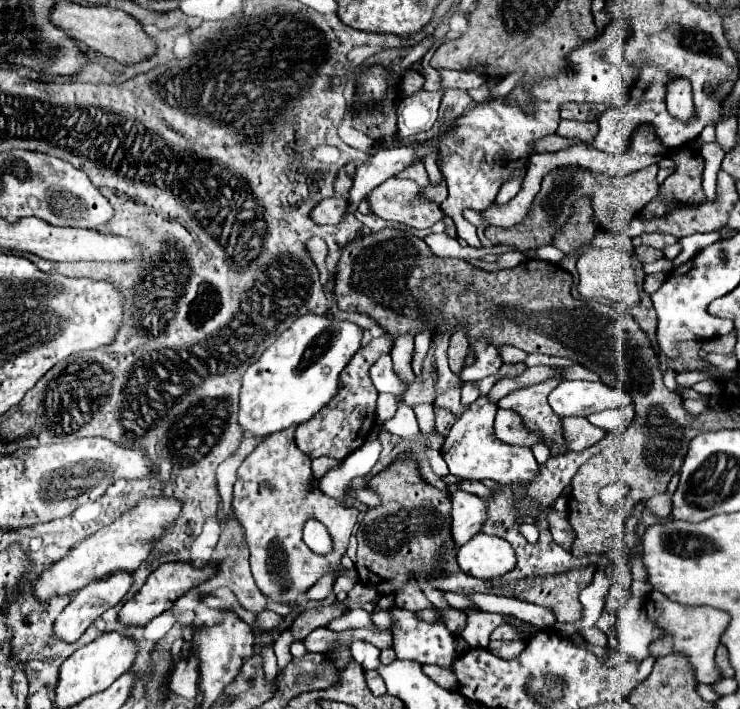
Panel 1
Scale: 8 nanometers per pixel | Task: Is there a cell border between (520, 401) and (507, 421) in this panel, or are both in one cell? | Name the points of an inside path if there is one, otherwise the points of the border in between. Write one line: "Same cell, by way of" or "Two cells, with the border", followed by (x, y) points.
Two cells, with the border (498, 407), (509, 409), (519, 414), (520, 419), (523, 419), (524, 427), (529, 432), (537, 431), (543, 440), (549, 442), (549, 447)

